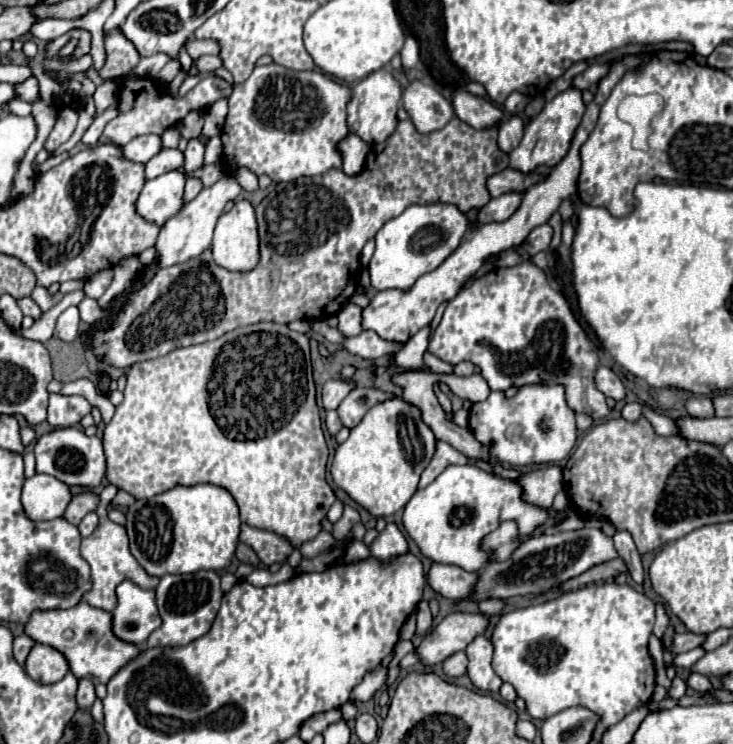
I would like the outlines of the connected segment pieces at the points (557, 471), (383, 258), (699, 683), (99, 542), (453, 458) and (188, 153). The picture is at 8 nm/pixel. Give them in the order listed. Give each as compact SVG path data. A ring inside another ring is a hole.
M559 466L527 470L525 476L519 478L519 482L523 484L523 490L525 490L523 498L527 502L533 502L537 506L551 510L555 494L563 490L563 472Z
M437 202L425 206L409 206L397 218L387 220L375 236L377 246L369 262L371 286L375 290L409 290L409 286L413 286L421 274L441 266L441 262L445 262L445 258L449 258L449 254L461 246L467 230L467 216L453 204Z
M689 674L689 678L687 678L687 686L691 686L693 690L697 690L697 692L705 692L705 690L711 690L711 684L709 684L709 680L703 676L703 674Z
M110 483L103 489L97 509L101 524L97 526L97 530L91 536L83 538L83 544L81 544L81 556L91 564L91 578L93 578L93 590L89 594L85 594L83 600L89 602L95 608L101 608L101 610L107 610L107 612L113 612L117 608L117 592L115 592L115 588L125 578L129 578L131 582L135 582L137 586L147 588L147 590L155 588L157 582L159 582L159 578L153 578L153 576L145 574L141 564L129 552L129 540L127 540L125 528L115 524L115 522L111 522L108 518L108 505L117 494L117 491L118 489Z
M437 442L435 456L433 456L431 464L429 464L429 466L423 470L423 474L421 474L419 488L425 488L429 482L433 482L433 480L435 480L447 466L451 466L451 464L473 464L473 466L487 468L487 462L465 458L465 454L461 454L459 450L453 450L453 446L449 446L447 442Z
M193 138L189 140L189 146L185 150L185 164L183 164L183 170L187 174L199 170L203 166L203 154L205 154L205 144L199 140L199 138Z

